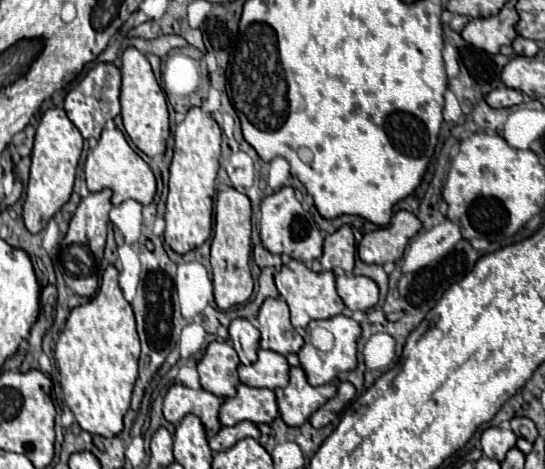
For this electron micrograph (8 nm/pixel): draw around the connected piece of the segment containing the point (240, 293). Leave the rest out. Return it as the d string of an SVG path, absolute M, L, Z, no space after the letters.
M225 188L217 194L215 206L215 232L211 242L211 272L215 288L215 304L221 310L229 310L243 304L253 294L254 280L251 278L251 204L249 198L235 188Z

